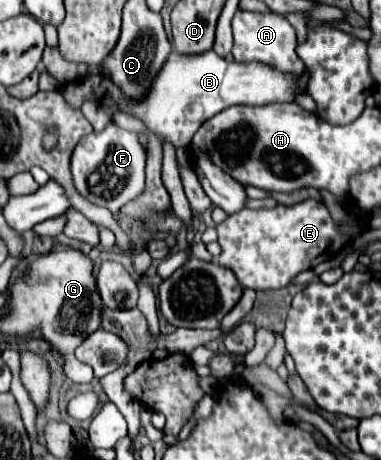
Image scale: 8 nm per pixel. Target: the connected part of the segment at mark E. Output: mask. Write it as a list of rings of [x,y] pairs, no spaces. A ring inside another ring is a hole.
[[[313,199],[295,207],[277,205],[275,209],[239,211],[219,223],[217,233],[223,249],[217,261],[233,269],[239,283],[253,291],[281,289],[297,273],[313,269],[325,259],[333,259],[347,245],[347,237],[339,235],[327,207]]]

